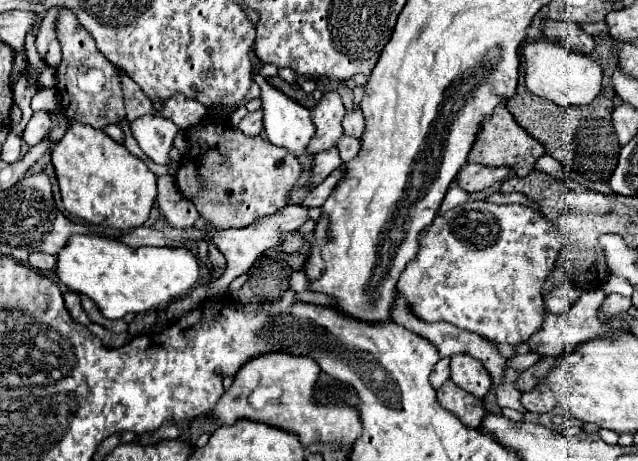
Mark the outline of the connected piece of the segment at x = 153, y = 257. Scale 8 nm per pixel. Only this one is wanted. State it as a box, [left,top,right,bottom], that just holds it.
[54,236,200,320]

